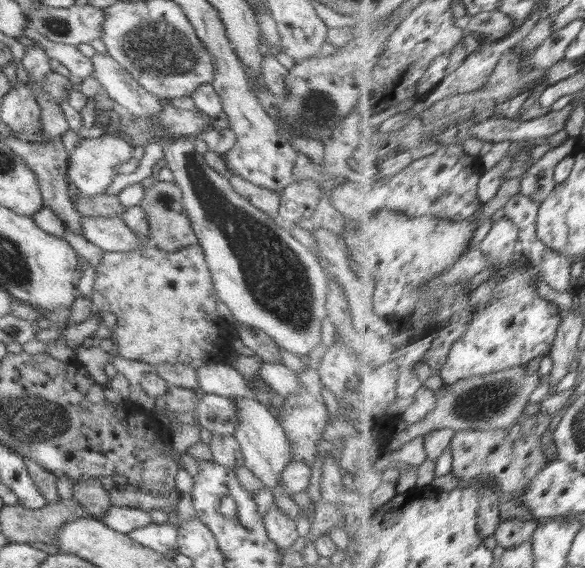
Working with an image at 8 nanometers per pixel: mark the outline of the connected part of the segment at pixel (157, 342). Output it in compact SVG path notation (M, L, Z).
M155 245L144 246L140 249L134 249L128 252L104 252L102 256L102 262L95 268L96 280L94 282L92 294L90 294L90 300L92 301L93 308L100 310L101 312L113 312L116 315L116 325L114 326L114 342L119 355L122 358L129 358L130 360L139 360L140 362L146 362L150 365L156 363L184 363L194 370L198 370L198 367L206 365L210 362L225 362L233 352L232 342L234 340L233 326L227 322L218 310L216 310L216 304L219 298L212 282L212 273L210 268L206 264L204 252L202 247L194 245L191 247L184 247L176 252L166 252L156 247Z

